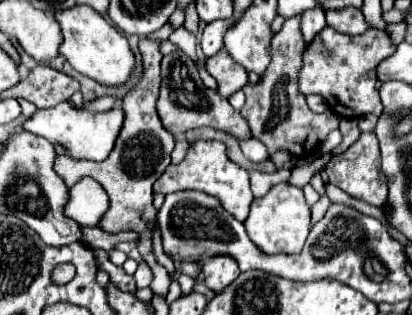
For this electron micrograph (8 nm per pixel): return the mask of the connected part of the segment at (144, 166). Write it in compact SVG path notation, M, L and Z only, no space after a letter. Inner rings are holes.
M148 37L140 39L140 53L142 53L142 77L136 83L136 87L130 89L130 93L122 99L122 107L126 111L122 133L118 135L116 147L110 153L110 157L102 163L86 161L86 159L72 159L68 155L56 157L56 173L64 179L66 187L72 187L82 177L92 177L98 181L104 191L110 197L110 207L100 219L98 227L106 233L120 233L120 231L134 231L138 233L138 251L142 259L148 263L148 267L154 273L154 281L150 283L150 289L154 293L164 295L170 285L168 271L156 261L154 247L152 247L152 231L158 211L152 205L152 183L164 173L164 169L170 165L170 153L174 149L174 137L162 129L160 117L156 113L156 101L158 101L158 87L160 87L160 59L162 53L158 51L160 41L152 41Z

